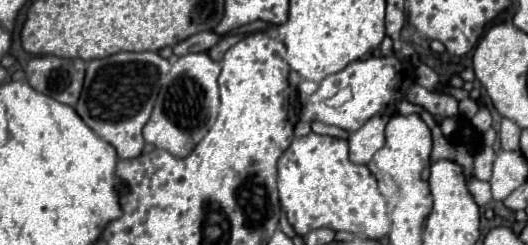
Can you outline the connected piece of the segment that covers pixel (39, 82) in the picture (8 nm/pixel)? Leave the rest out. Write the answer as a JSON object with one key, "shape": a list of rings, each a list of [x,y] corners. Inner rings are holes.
{"shape":[[[37,56],[27,64],[27,80],[31,88],[43,92],[63,104],[75,106],[85,78],[85,62],[79,58],[65,60],[57,56]]]}

